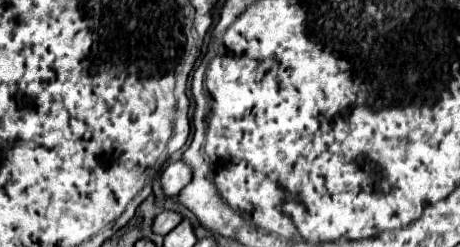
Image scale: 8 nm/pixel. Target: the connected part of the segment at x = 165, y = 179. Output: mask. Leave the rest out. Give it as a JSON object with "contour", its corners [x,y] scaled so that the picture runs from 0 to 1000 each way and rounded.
{"contour":[[[396,652],[370,660],[348,717],[352,781],[361,798],[378,798],[413,741],[413,725],[417,725],[417,692],[413,692],[413,676],[404,676],[404,660],[396,660]]]}

